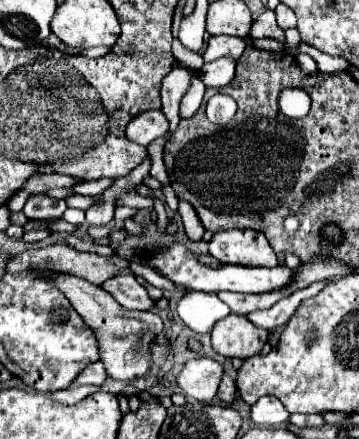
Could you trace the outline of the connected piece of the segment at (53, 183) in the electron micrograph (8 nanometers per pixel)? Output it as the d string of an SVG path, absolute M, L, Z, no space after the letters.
M37 173L37 175L31 175L25 181L23 191L45 193L45 191L55 189L55 187L73 187L75 183L81 183L81 181L75 179L75 177L67 177L67 175L43 175L43 173Z

